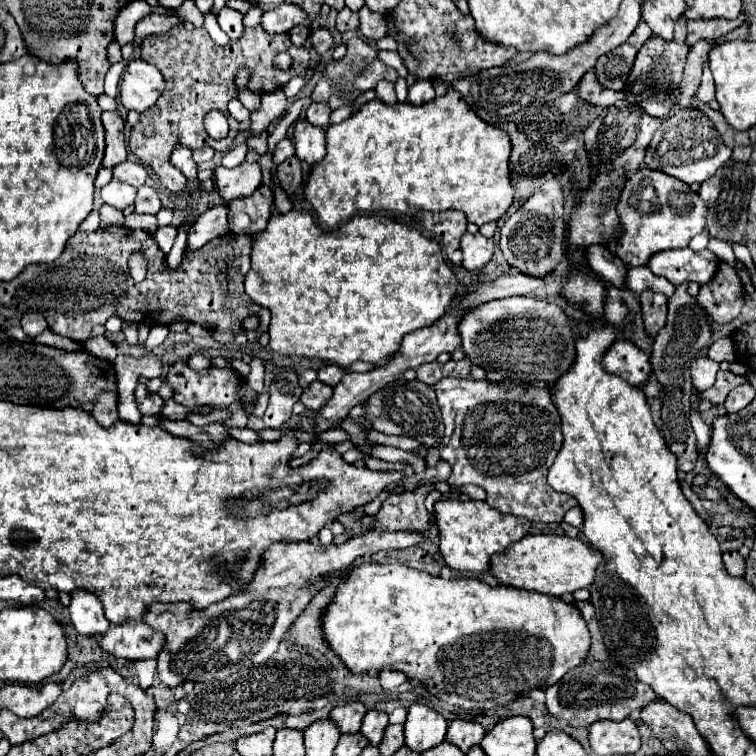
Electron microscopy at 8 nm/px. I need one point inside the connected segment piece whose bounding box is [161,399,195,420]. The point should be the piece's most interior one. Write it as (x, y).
(174, 411)

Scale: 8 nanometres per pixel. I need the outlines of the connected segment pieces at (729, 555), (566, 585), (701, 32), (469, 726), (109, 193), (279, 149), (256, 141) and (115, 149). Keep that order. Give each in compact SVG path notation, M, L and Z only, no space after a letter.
M725 552L723 554L725 568L731 576L745 576L745 558L739 552Z
M527 534L519 542L511 544L507 552L493 556L491 564L491 572L499 580L499 584L511 584L513 588L563 596L591 586L597 566L605 564L605 556L579 538L559 534Z
M743 14L735 20L725 20L725 18L713 18L713 20L691 20L689 22L689 34L687 34L687 46L693 46L699 40L717 40L737 26L743 24Z
M453 720L447 730L447 740L467 752L471 746L479 744L485 736L485 728L479 722L471 720Z
M111 180L105 188L101 188L103 202L117 210L125 210L127 206L131 206L135 202L135 196L137 196L137 188L129 184L121 184L119 180Z
M283 138L277 146L275 146L275 164L283 162L285 158L293 156L295 154L295 146L293 146L293 140L291 138Z
M261 132L259 136L253 136L247 140L249 144L249 152L247 152L247 160L249 162L259 162L259 158L267 152L267 132Z
M103 112L103 124L105 124L105 168L115 168L117 164L127 160L127 142L123 136L123 118L115 112Z

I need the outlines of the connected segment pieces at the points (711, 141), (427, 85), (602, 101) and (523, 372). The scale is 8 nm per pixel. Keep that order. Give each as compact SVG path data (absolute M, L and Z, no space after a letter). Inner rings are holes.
M681 108L655 132L645 154L645 166L675 176L687 184L693 182L701 184L709 180L729 158L731 158L731 150L723 144L721 134L713 126L713 122L699 110Z
M419 80L413 86L409 86L409 96L407 100L411 104L423 104L423 102L431 102L435 98L435 90L431 80Z
M589 70L579 86L577 86L577 94L583 102L587 104L593 104L593 106L613 106L619 98L623 98L623 92L617 92L617 90L605 90L597 84L595 80L595 72Z
M513 296L485 302L461 320L461 340L467 358L487 370L491 380L515 378L521 382L555 382L575 364L577 336L585 338L587 322L571 320L553 302Z

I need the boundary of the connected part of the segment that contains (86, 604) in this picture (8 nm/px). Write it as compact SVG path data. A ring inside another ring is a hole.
M75 588L71 592L69 614L75 630L83 636L103 634L109 628L109 620L105 620L101 600L87 588Z

